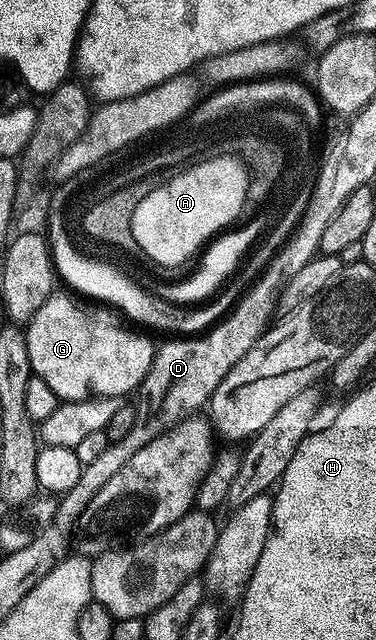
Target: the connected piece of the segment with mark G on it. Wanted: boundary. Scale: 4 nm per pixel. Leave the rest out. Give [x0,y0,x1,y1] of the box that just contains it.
[26,293,157,402]

